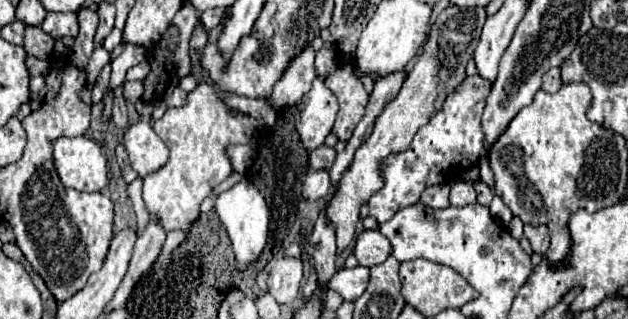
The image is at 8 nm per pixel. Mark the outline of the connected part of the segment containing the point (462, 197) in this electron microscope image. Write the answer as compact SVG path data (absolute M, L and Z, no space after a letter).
M456 180L450 186L450 204L452 206L468 206L468 204L476 204L476 190L472 184Z

